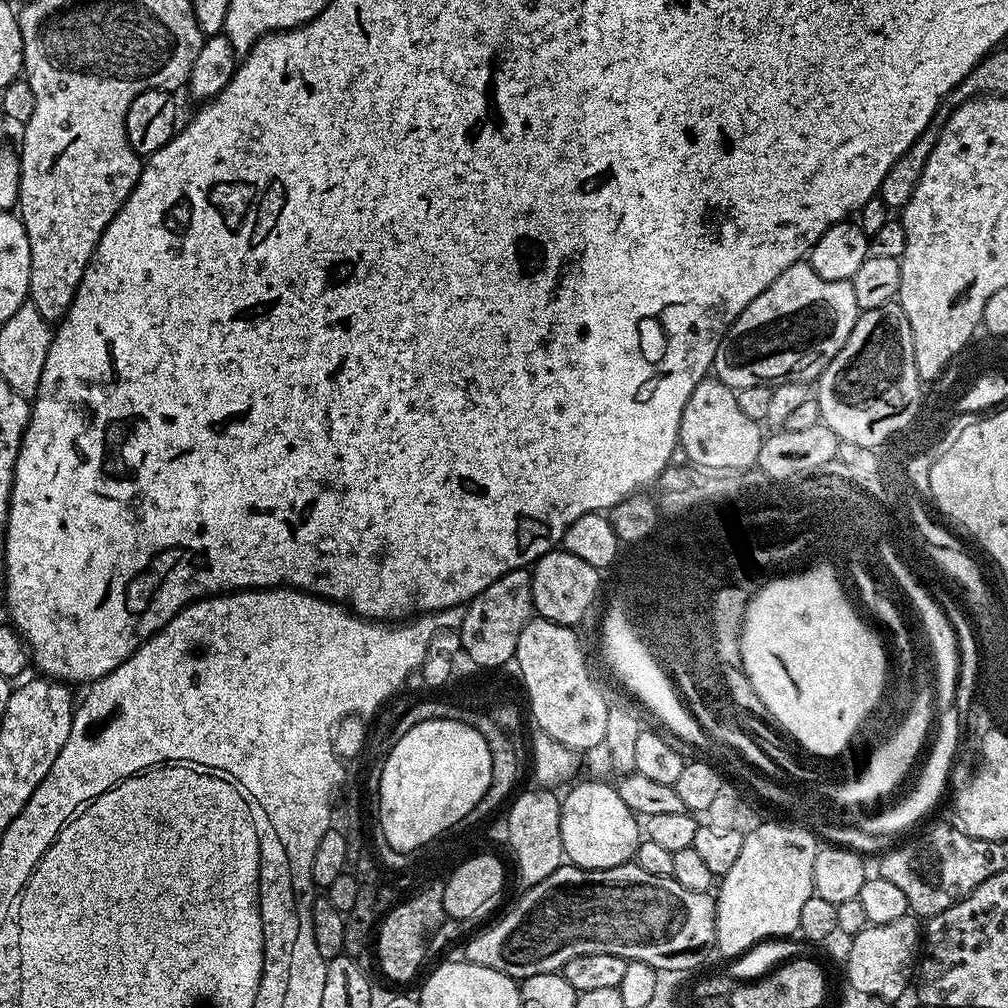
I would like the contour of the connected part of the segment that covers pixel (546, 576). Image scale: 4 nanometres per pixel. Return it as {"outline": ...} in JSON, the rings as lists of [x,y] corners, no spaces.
{"outline":[[[553,550],[540,557],[531,565],[532,606],[535,615],[541,620],[555,624],[576,626],[588,612],[588,607],[596,600],[596,591],[601,591],[601,573],[582,558],[563,550]]]}

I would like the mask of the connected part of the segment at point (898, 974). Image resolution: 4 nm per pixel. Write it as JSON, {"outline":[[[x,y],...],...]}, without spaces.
{"outline":[[[909,914],[897,921],[868,925],[854,936],[850,954],[844,963],[847,985],[863,991],[868,998],[887,1000],[890,1004],[901,999],[909,989],[912,969],[918,956],[922,934],[918,923],[919,919]]]}

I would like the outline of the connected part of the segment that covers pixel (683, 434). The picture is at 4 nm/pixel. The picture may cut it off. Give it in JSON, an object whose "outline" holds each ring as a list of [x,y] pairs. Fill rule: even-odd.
{"outline":[[[706,378],[694,386],[686,410],[682,410],[678,444],[685,448],[689,461],[699,469],[713,473],[739,473],[751,468],[758,458],[762,443],[761,425],[754,418],[746,418],[738,407],[736,392],[720,380]]]}

